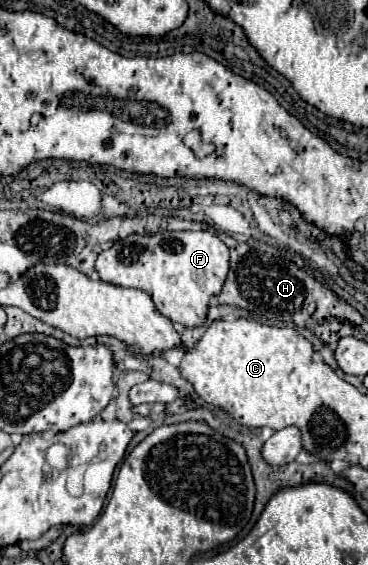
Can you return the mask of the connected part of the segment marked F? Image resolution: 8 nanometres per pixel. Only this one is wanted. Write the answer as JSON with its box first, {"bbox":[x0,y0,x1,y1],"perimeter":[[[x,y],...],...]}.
{"bbox":[95,231,229,327],"perimeter":[[[159,231],[153,235],[129,235],[115,241],[111,249],[97,257],[95,271],[103,281],[143,289],[153,299],[159,313],[163,313],[175,325],[197,327],[207,317],[209,297],[221,291],[225,283],[225,275],[229,271],[229,249],[213,231]]]}

